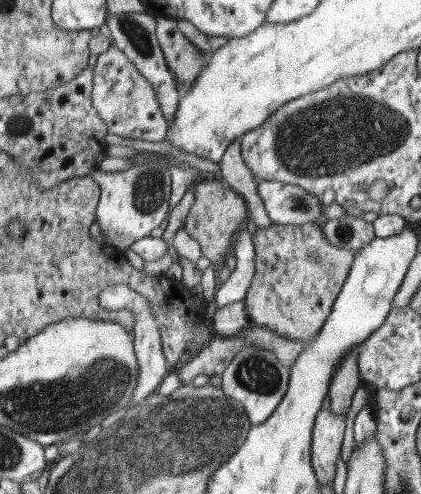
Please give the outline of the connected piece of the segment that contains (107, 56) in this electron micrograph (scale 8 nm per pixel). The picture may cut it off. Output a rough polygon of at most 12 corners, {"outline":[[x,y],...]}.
{"outline":[[111,44],[93,68],[92,104],[109,133],[160,142],[152,83]]}

